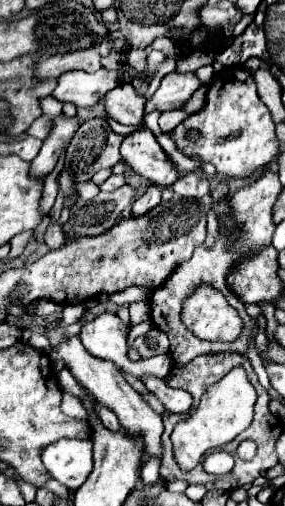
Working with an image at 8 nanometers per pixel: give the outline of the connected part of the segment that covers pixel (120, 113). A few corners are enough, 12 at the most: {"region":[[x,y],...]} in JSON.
{"region":[[131,84],[109,90],[103,104],[109,118],[143,124],[145,98]]}

